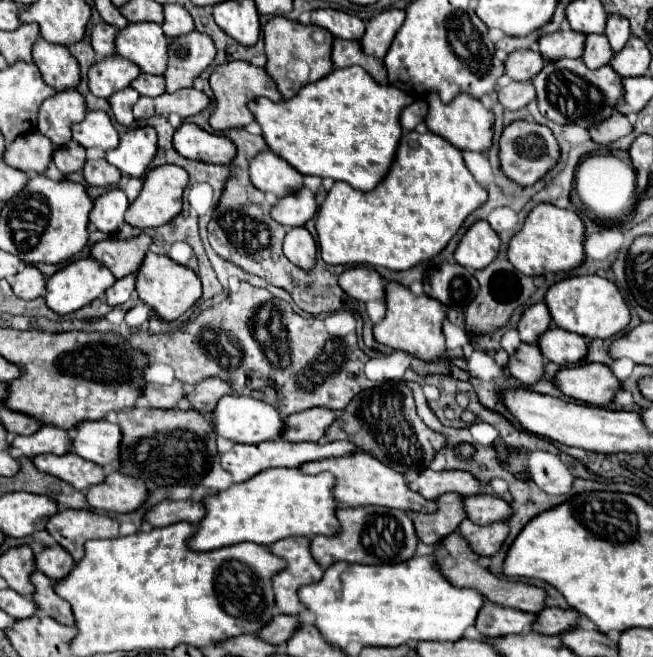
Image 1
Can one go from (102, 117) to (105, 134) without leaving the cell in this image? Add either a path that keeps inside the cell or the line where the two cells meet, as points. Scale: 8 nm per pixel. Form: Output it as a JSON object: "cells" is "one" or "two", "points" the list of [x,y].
{"cells":"one","points":[[104,126]]}

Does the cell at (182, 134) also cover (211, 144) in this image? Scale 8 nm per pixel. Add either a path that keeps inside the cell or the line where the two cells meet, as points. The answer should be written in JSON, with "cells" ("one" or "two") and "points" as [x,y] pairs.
{"cells":"one","points":[[197,133]]}

